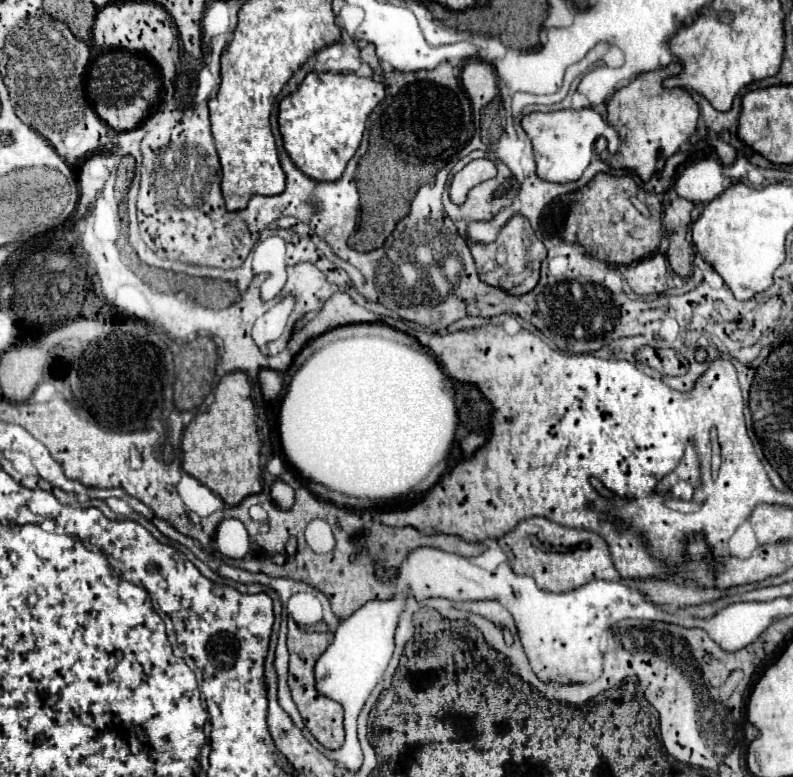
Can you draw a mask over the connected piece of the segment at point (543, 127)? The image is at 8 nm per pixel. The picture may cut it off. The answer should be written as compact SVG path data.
M594 108L560 110L560 112L548 112L548 114L532 112L522 118L522 128L526 130L528 138L534 144L536 174L542 180L552 180L552 182L578 180L592 160L596 138L600 136L616 138L618 136L618 132Z

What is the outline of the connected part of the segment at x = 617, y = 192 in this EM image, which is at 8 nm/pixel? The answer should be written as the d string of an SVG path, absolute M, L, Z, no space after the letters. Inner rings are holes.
M596 174L582 190L580 200L570 204L570 214L562 232L562 238L568 242L578 242L586 252L602 262L610 264L630 264L648 254L654 254L662 240L662 196L642 190L632 176L612 176ZM634 194L650 206L652 216L644 218L628 200Z

